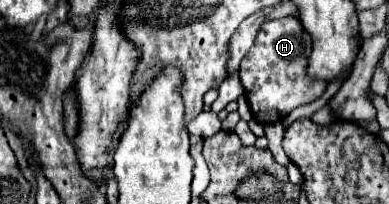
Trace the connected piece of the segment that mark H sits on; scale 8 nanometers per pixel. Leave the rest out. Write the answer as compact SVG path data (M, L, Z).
M296 16L270 20L260 28L254 46L250 48L246 58L242 58L240 66L240 80L256 122L278 122L294 108L310 104L324 94L326 82L310 82L310 78L306 78L304 74L308 54L310 38L306 38L306 32L302 30L302 24L296 20Z

